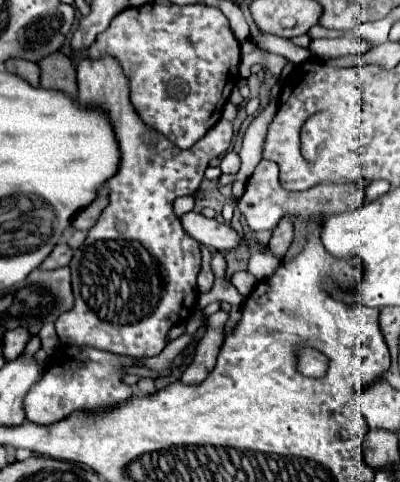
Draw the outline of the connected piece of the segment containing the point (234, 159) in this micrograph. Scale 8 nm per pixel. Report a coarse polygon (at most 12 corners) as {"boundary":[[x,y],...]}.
{"boundary":[[228,151],[222,157],[222,173],[240,169],[238,153]]}

